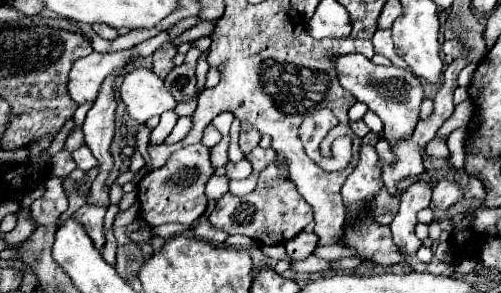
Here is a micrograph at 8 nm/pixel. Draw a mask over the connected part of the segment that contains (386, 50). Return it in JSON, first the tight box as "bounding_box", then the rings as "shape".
{"bounding_box":[372,29,408,67],"shape":[[[378,29],[378,31],[374,33],[374,37],[372,37],[372,43],[374,43],[374,49],[376,49],[378,55],[388,57],[388,59],[390,59],[394,65],[398,65],[398,67],[408,67],[406,61],[402,61],[402,59],[396,55],[394,45],[392,45],[392,33],[390,33],[388,29]]]}

